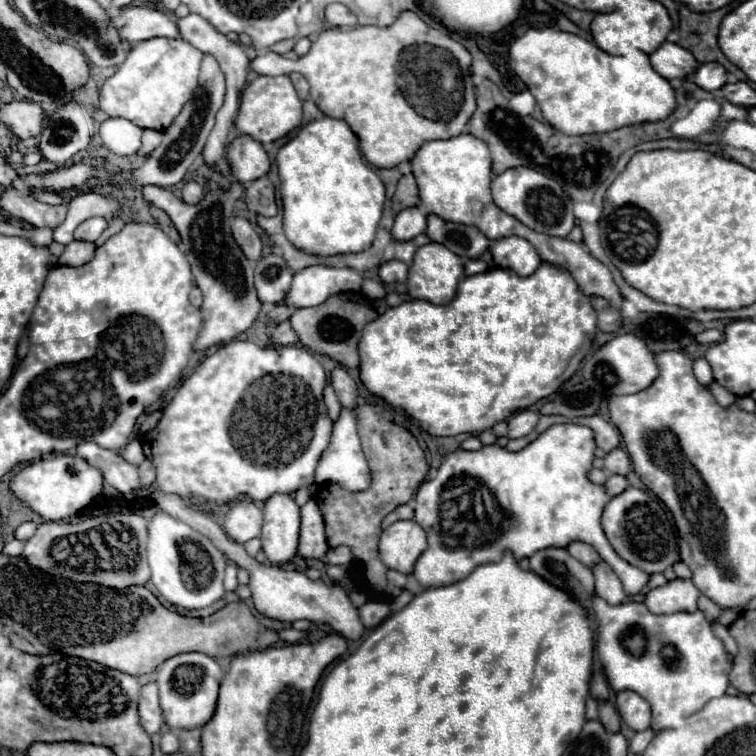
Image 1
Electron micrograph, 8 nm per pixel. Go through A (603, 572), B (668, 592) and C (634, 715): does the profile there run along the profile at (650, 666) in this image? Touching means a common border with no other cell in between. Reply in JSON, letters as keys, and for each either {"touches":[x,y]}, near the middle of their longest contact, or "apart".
{"A":{"touches":[607,601]},"B":{"touches":[665,613]},"C":{"touches":[644,699]}}

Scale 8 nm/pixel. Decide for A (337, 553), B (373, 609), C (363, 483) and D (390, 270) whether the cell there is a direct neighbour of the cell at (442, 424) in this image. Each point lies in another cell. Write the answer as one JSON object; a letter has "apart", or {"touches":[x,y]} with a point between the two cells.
{"A":"apart","B":"apart","C":"apart","D":"apart"}

